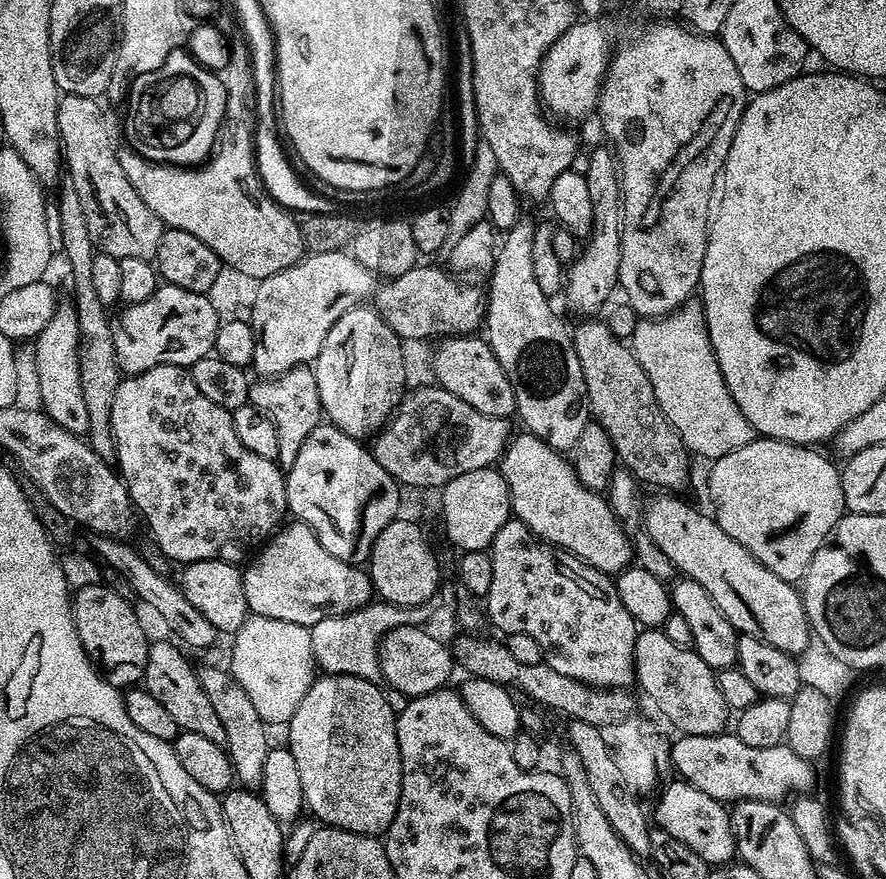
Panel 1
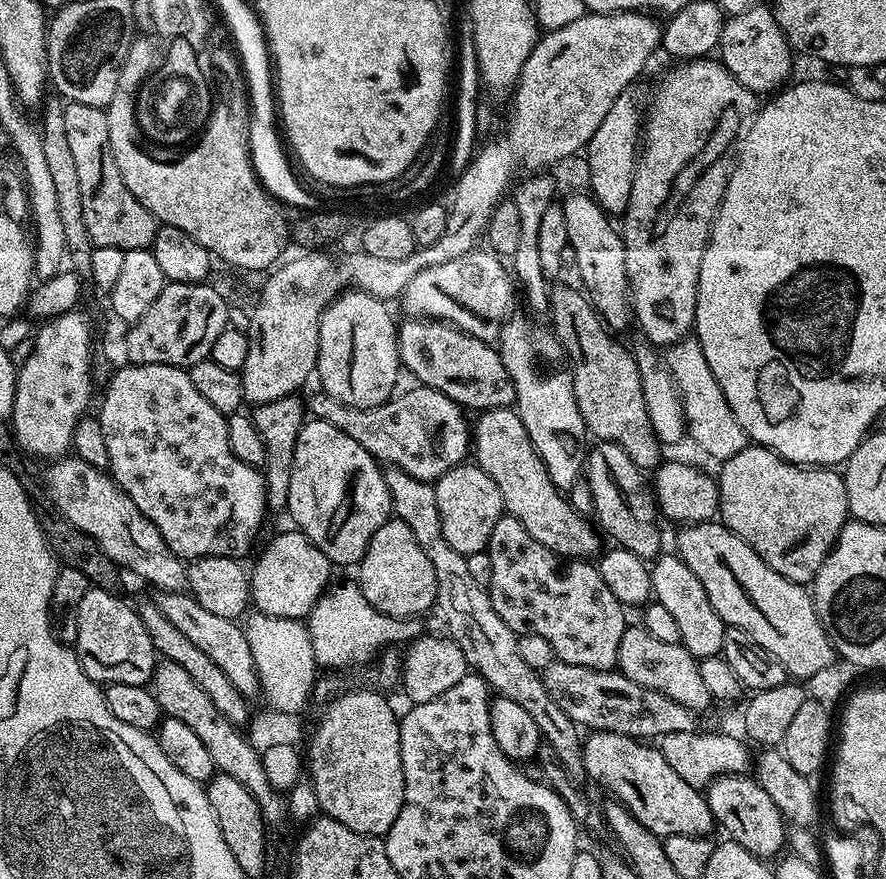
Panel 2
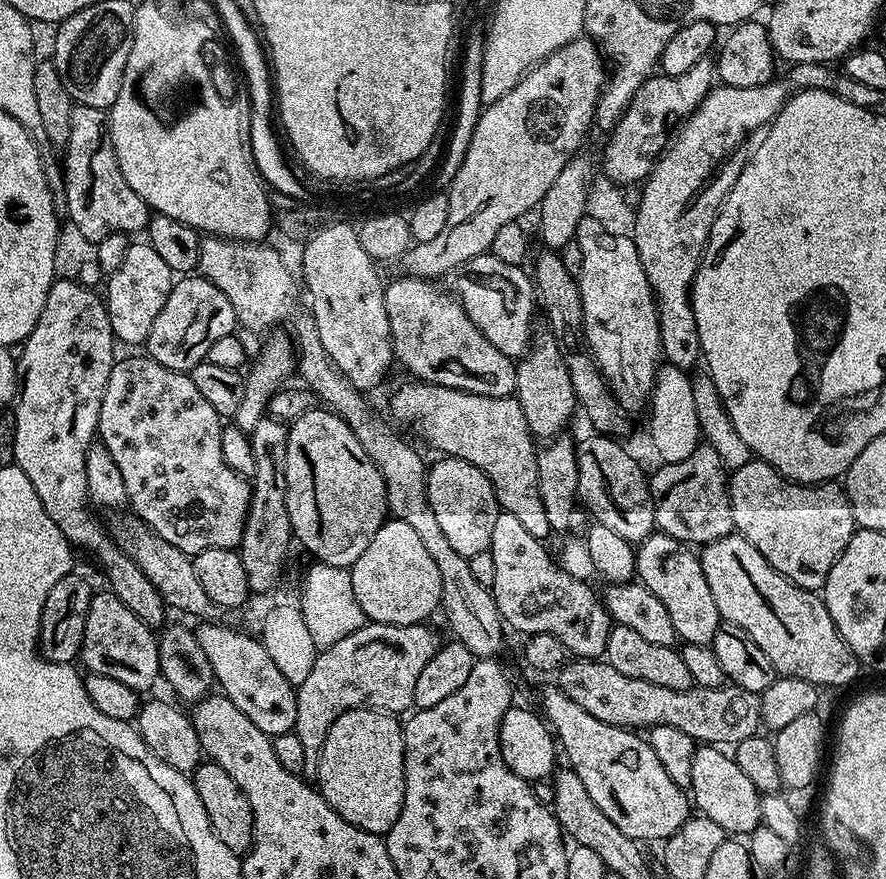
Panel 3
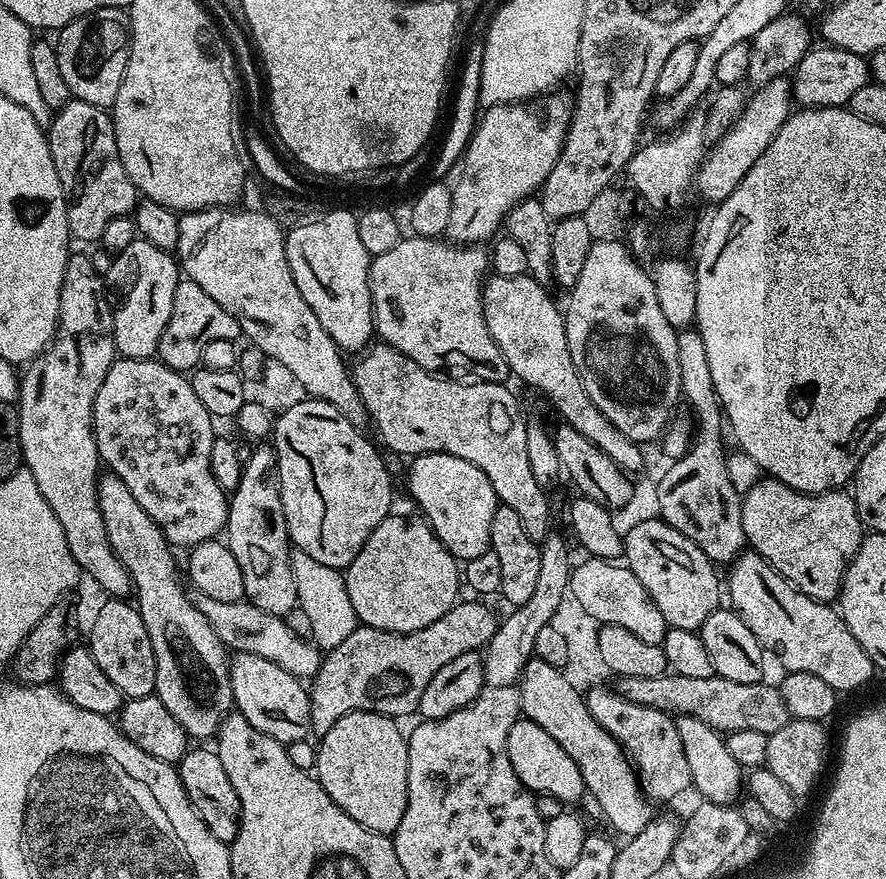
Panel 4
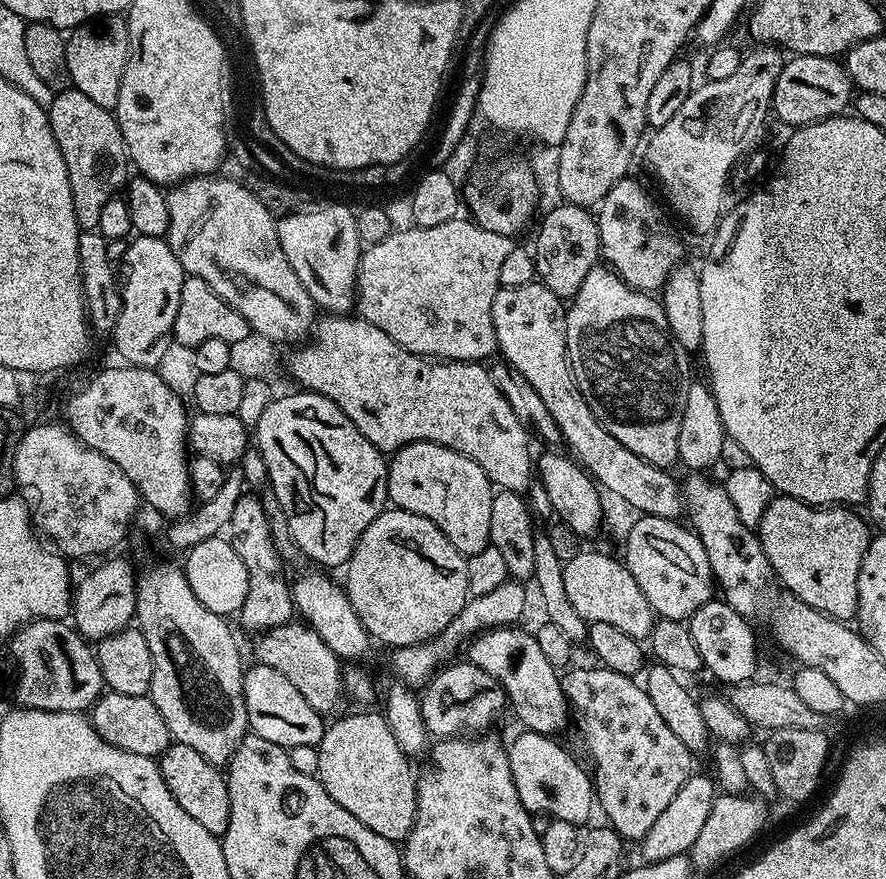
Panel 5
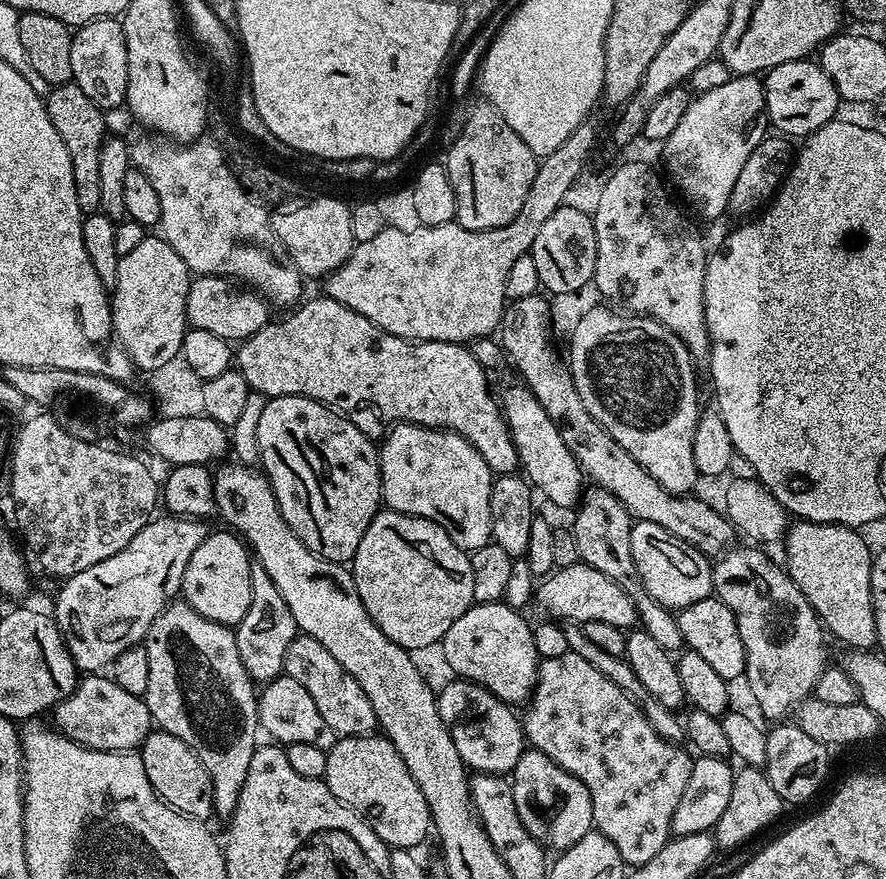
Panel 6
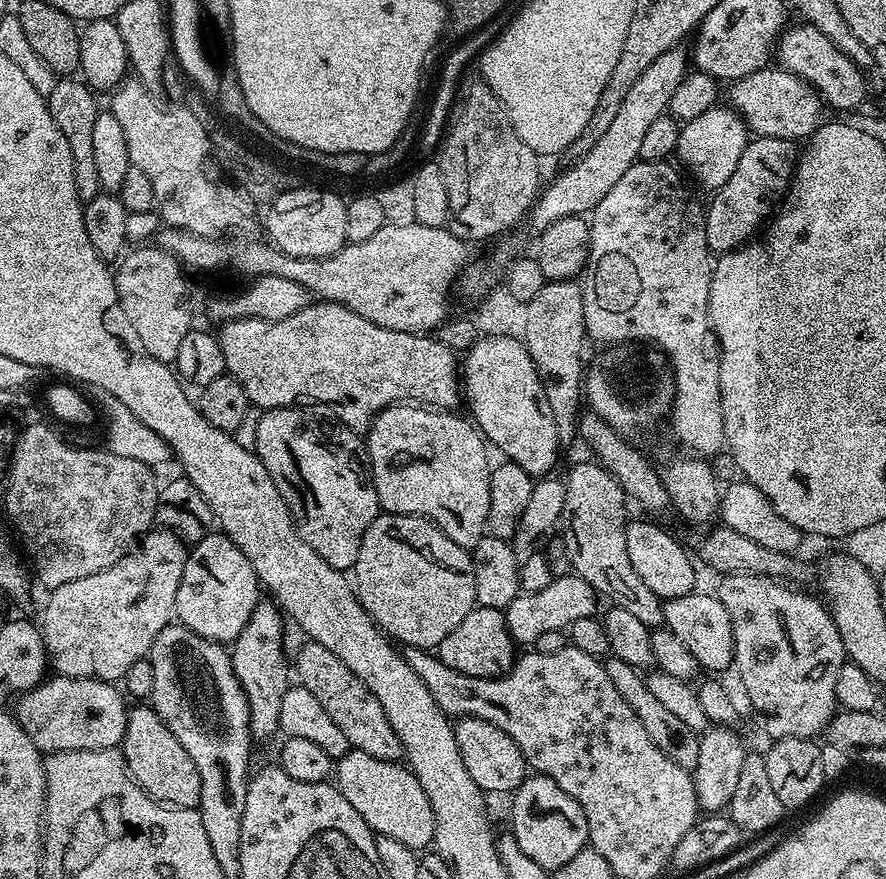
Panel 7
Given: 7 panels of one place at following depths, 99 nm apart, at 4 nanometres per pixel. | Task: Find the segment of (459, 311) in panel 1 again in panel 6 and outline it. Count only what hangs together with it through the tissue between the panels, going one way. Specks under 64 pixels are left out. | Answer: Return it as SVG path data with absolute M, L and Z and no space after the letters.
M537 294L530 298L518 298L505 307L504 319L498 327L498 339L506 353L510 364L520 371L523 387L530 389L534 398L550 414L550 418L560 428L562 442L574 454L580 463L580 471L595 487L605 488L626 509L633 521L646 524L657 524L662 530L670 530L674 538L682 538L690 546L694 546L703 556L719 557L733 547L738 533L732 523L719 507L711 508L704 500L695 500L695 495L675 496L659 484L582 406L582 398L578 398L578 390L572 381L572 373L568 371L565 361L556 353L552 345L552 312Z

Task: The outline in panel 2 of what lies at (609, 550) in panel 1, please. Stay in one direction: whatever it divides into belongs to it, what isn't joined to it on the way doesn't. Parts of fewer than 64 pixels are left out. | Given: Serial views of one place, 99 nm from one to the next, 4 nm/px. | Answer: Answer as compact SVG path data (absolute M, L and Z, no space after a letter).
M515 407L489 408L477 416L480 417L474 420L474 463L490 474L490 478L494 478L494 486L498 486L498 494L502 494L505 513L518 518L518 522L526 526L530 538L542 542L542 546L557 556L595 557L601 551L602 539L597 525L589 517L574 510L567 495L550 482L546 466L538 450L534 450L530 434L526 434L526 426L522 426L522 418Z

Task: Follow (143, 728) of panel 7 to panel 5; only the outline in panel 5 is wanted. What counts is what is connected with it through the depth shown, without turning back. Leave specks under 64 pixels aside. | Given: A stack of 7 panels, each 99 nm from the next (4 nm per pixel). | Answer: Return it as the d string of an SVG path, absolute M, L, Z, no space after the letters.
M177 744L168 745L166 751L158 757L160 773L170 790L174 794L174 802L199 822L205 830L210 830L218 838L226 834L226 826L230 826L230 790L225 773L217 765L211 764L198 750L191 746Z

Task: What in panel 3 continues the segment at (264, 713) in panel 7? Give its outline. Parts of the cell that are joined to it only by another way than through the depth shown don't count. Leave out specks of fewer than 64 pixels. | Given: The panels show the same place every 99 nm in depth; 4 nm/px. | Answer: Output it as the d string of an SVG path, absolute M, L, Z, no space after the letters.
M265 418L254 426L254 430L248 433L250 438L250 450L254 450L254 474L250 477L252 485L252 497L248 507L248 516L244 519L244 529L238 549L242 558L242 570L246 570L248 587L253 593L272 592L280 575L284 572L284 563L288 560L288 547L294 544L292 527L290 526L290 514L286 506L286 442L288 441L289 425L283 420Z

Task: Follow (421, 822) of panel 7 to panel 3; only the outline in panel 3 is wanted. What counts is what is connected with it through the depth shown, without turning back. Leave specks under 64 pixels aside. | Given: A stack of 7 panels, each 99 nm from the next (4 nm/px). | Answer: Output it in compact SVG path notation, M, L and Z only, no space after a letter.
M355 708L330 726L320 751L318 790L347 824L383 837L404 805L404 729L393 713Z

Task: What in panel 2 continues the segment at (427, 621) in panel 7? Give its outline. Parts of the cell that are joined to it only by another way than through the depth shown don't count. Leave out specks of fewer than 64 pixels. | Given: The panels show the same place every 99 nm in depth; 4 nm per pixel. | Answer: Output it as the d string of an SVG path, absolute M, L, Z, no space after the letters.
M390 518L367 542L366 554L358 565L358 585L375 610L396 617L419 617L436 604L434 566L430 566L430 558L426 558L406 522Z

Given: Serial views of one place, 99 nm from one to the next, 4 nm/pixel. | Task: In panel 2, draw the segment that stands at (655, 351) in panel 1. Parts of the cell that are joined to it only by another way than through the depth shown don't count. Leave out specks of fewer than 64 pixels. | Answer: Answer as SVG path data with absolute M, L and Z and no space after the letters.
M685 338L671 345L667 352L667 368L680 392L686 432L690 438L692 435L693 442L717 462L728 460L749 447L748 436L742 430L738 418L734 418L734 410L730 410L726 394L722 394L722 386L718 386L718 378L714 378L714 370L710 370L710 362L706 362L706 354L702 354L700 343L694 338Z

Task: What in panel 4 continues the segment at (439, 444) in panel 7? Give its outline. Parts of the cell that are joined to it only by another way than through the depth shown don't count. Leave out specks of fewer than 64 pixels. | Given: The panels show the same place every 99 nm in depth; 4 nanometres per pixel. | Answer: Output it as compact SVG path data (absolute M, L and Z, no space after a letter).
M427 452L409 464L412 465L408 468L408 492L446 550L460 562L486 554L492 547L490 522L494 522L494 510L498 507L490 478L478 466L470 466L463 458L445 452Z

